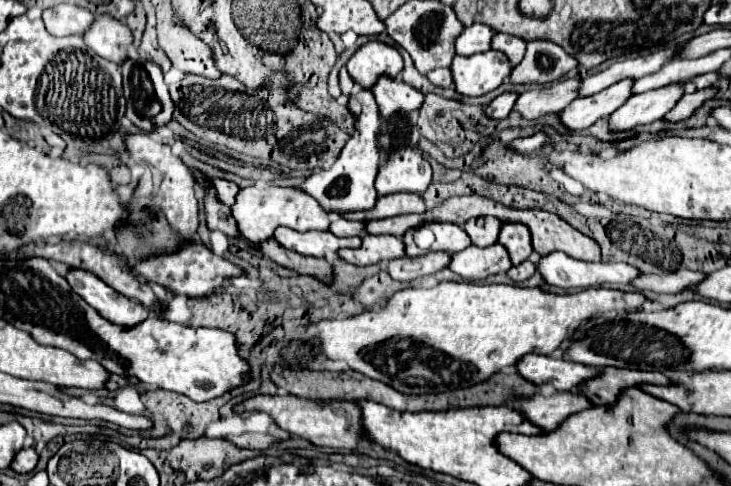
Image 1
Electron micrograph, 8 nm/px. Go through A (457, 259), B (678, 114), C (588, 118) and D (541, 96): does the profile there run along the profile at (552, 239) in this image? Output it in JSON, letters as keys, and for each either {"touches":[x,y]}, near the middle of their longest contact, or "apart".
{"A":"apart","B":"apart","C":"apart","D":"apart"}

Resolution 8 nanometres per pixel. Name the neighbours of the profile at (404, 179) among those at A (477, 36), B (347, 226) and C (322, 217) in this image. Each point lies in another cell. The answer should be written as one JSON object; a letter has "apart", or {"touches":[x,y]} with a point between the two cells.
{"A":"apart","B":"apart","C":"apart"}

